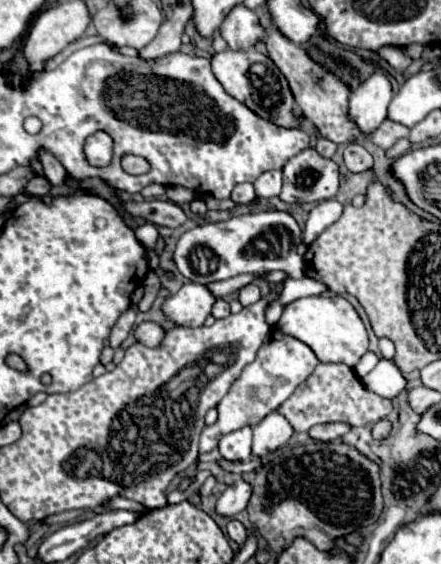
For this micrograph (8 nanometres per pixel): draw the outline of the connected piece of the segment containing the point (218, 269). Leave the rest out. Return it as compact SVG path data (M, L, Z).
M250 212L234 216L226 222L204 224L184 232L174 250L178 272L198 284L228 280L238 274L262 274L284 270L292 278L304 276L304 260L296 248L302 242L302 232L288 212Z

